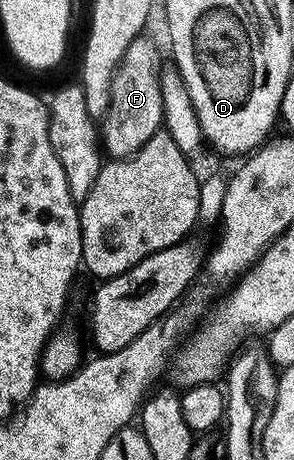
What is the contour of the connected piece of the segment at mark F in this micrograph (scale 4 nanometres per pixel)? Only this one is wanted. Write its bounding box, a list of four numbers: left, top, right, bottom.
[100,34,163,158]

